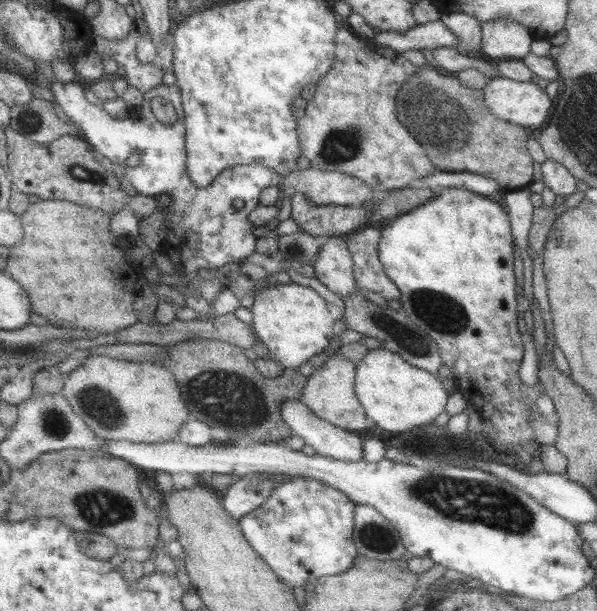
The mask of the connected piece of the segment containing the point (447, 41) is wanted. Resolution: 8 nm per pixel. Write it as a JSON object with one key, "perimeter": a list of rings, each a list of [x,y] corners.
{"perimeter":[[[440,20],[429,21],[422,25],[415,25],[407,31],[381,31],[375,29],[373,41],[379,47],[385,47],[393,52],[405,52],[413,50],[433,50],[439,47],[451,47],[458,51],[459,42],[457,38],[445,28]]]}

